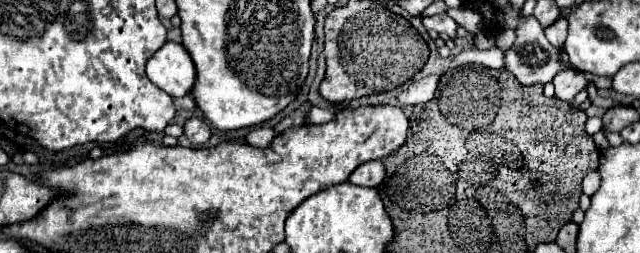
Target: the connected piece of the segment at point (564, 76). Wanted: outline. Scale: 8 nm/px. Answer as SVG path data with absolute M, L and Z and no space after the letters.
M568 69L558 73L558 77L554 77L554 87L556 87L556 97L570 103L576 95L576 91L582 91L586 87L586 79L584 73L576 71L576 69Z

